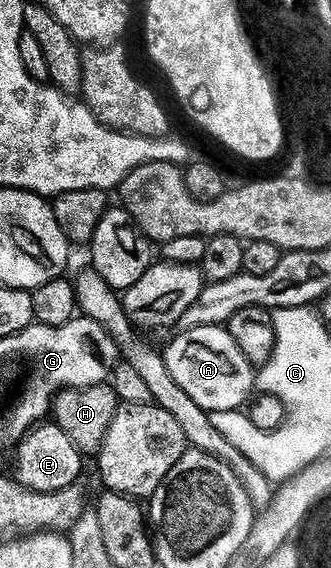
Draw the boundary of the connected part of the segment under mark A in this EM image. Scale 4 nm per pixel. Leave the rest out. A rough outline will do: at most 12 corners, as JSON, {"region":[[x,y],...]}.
{"region":[[223,325],[184,330],[162,355],[213,415],[243,407],[253,363]]}

